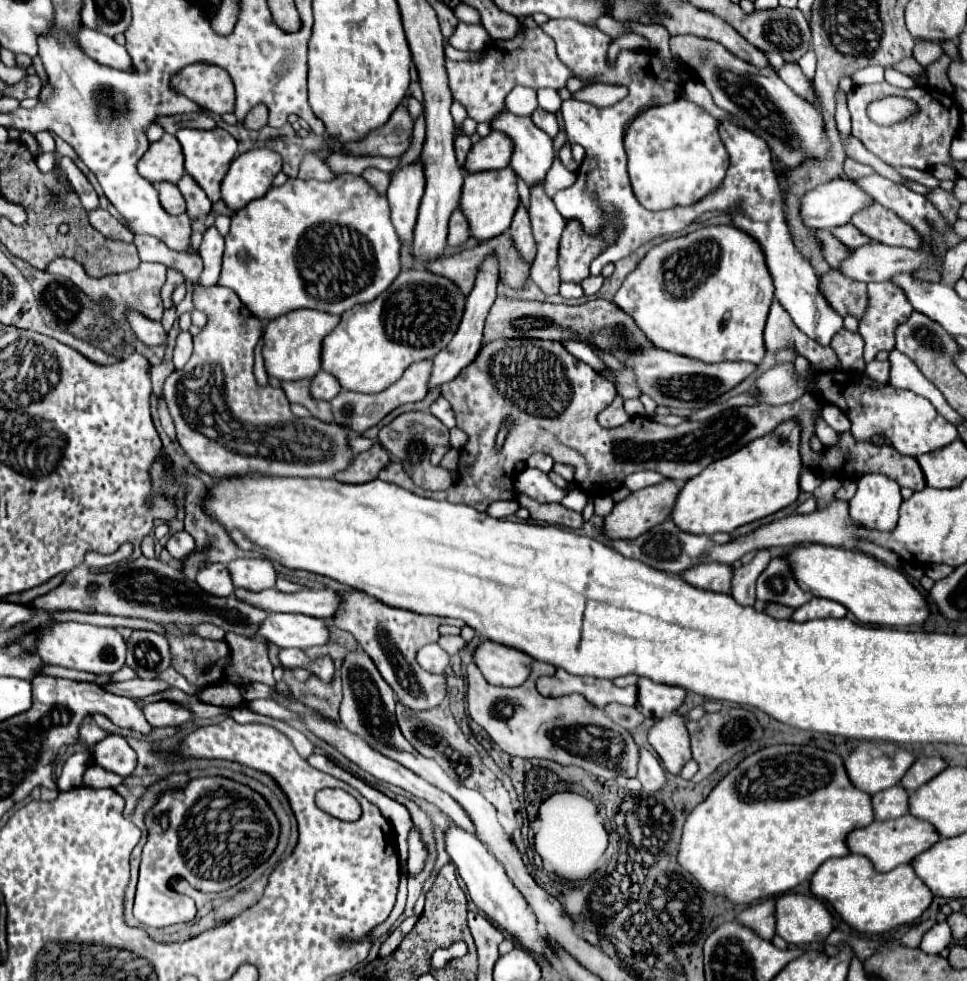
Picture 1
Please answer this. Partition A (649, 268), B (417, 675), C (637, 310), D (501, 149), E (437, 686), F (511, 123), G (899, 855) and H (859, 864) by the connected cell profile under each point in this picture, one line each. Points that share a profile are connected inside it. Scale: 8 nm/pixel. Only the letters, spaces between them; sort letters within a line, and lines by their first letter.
A C
B E
D
F
G
H

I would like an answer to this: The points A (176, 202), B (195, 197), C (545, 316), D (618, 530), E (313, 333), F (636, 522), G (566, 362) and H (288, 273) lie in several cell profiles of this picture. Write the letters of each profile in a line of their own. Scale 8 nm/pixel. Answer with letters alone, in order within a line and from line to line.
A
B
C
D F
E
G
H

